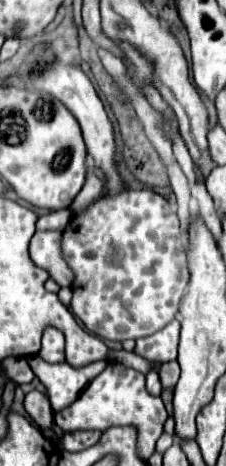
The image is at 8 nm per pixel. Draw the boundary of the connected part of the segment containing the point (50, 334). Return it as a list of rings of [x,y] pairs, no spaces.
[[[47,326],[43,330],[39,356],[45,362],[63,362],[65,360],[65,354],[63,354],[63,332],[59,332],[57,328],[49,328]]]

